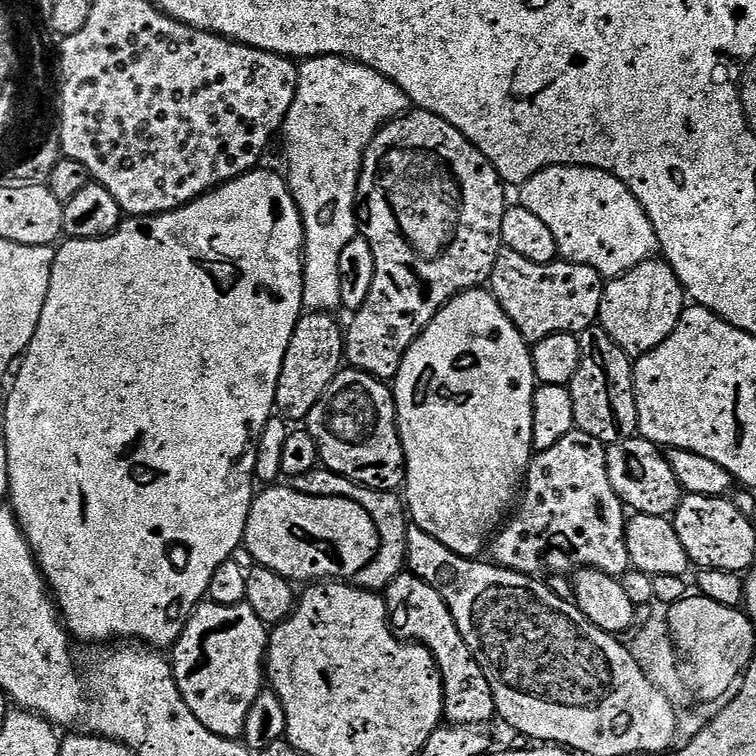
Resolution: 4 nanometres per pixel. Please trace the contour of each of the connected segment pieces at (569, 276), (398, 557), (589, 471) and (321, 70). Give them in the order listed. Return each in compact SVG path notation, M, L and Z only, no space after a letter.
M509 248L496 253L489 280L490 291L529 345L554 333L579 335L600 317L605 279L593 267L555 260L549 264L530 262Z
M318 466L306 474L298 474L291 477L290 486L298 490L298 494L308 494L310 498L350 498L370 514L374 526L378 530L381 549L388 548L388 580L398 578L406 570L408 563L408 530L410 527L410 517L406 511L406 504L396 492L383 492L367 488L361 484L350 482L342 474L332 472L330 469Z
M579 430L566 434L562 442L554 442L550 450L536 452L522 485L522 495L515 509L516 517L514 512L511 519L497 531L491 541L491 559L501 568L509 568L537 578L560 576L563 572L572 574L581 568L593 568L598 572L604 572L607 576L617 578L629 571L626 550L626 509L618 498L614 486L610 486L610 474L606 470L607 453L607 447L602 441L590 438L590 434Z
M311 56L309 60L303 61L299 65L299 69L298 90L294 94L294 102L290 102L290 114L286 114L284 119L282 137L284 136L284 156L288 159L288 172L286 171L288 189L298 206L302 226L304 227L304 289L302 290L302 298L307 311L332 314L340 308L340 299L342 298L342 278L338 274L338 262L342 259L342 250L346 250L346 245L358 235L356 227L356 187L360 177L360 167L364 161L364 151L370 146L370 142L376 137L380 128L404 115L404 111L400 109L400 96L404 91L394 82L390 82L390 78L383 76L372 65L359 64L357 60L348 60L344 56Z

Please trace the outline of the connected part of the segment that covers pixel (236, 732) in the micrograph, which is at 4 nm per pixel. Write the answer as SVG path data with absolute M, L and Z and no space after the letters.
M202 602L190 614L182 634L176 639L170 652L172 677L176 679L186 706L190 706L190 714L194 714L194 718L198 718L198 722L202 722L206 730L227 740L240 740L243 737L246 714L250 714L254 698L258 698L266 684L269 635L269 625L264 624L258 614L254 614L247 602L234 606Z

